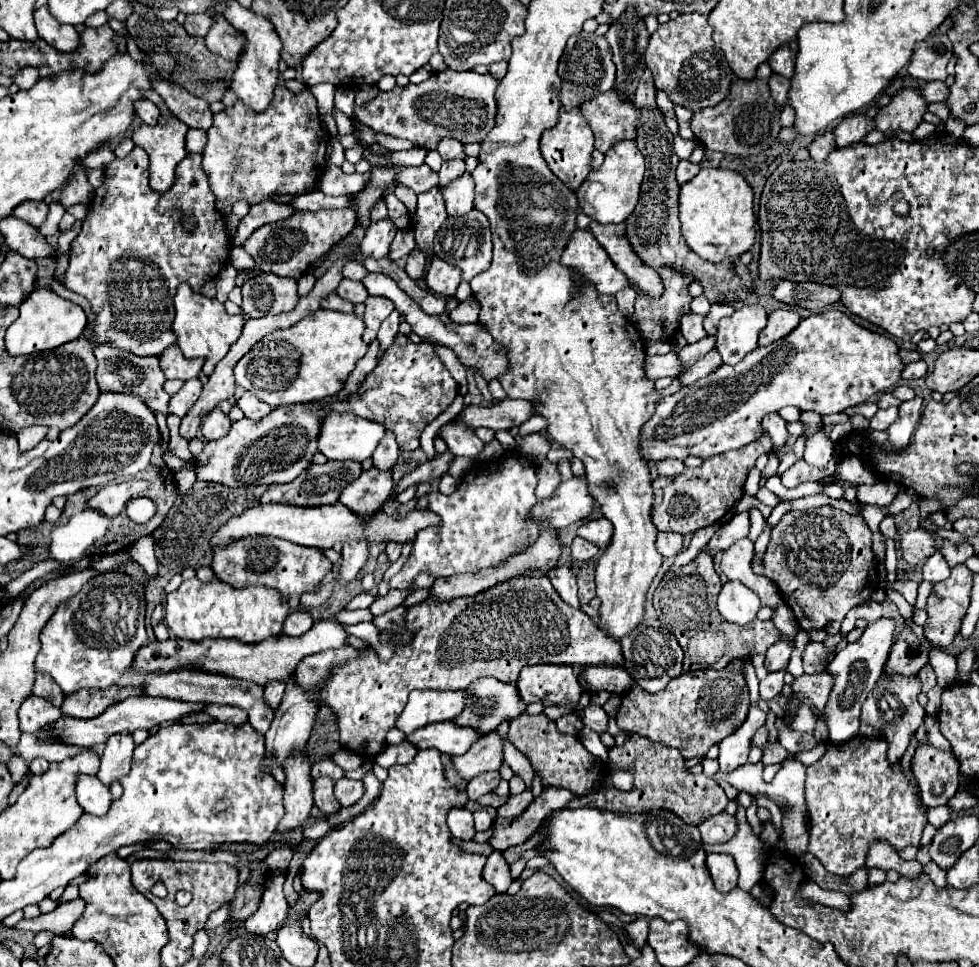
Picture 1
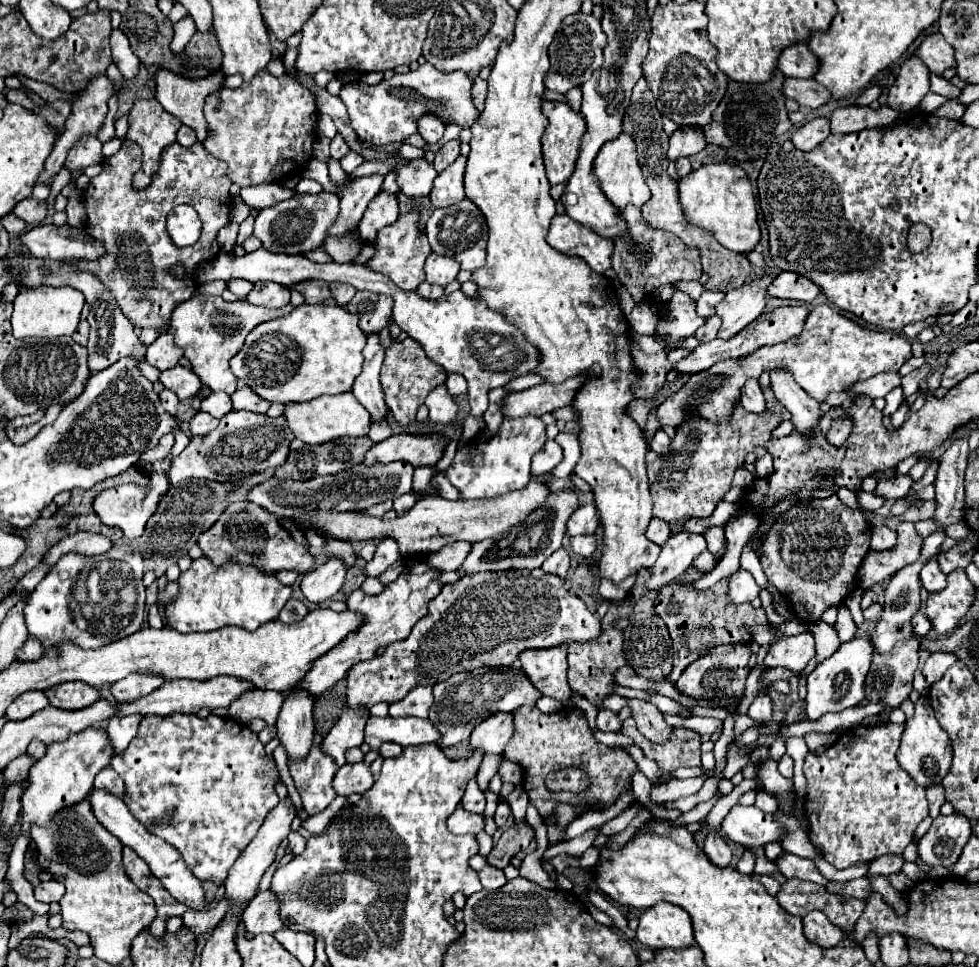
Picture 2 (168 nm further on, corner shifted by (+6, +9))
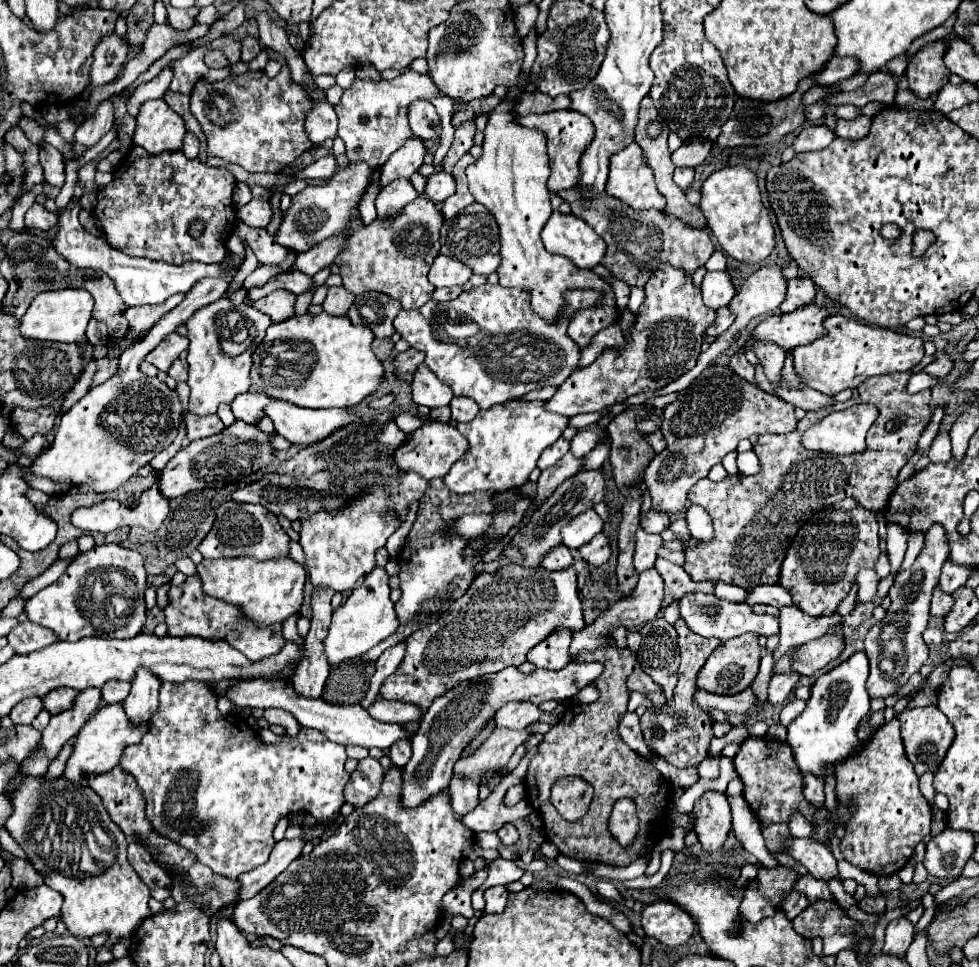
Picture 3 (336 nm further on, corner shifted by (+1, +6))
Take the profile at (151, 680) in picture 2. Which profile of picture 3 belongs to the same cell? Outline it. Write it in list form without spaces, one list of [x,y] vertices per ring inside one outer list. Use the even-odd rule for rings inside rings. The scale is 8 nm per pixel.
[[[110,682],[102,688],[102,698],[108,702],[108,704],[114,704],[114,702],[122,702],[128,694],[130,694],[130,688],[132,684],[126,684],[126,682]]]

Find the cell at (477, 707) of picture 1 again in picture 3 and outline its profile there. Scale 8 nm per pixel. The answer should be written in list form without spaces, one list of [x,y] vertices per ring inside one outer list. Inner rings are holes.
[[[570,662],[558,672],[534,670],[530,674],[518,668],[504,668],[502,672],[464,680],[446,694],[438,696],[424,718],[420,720],[418,732],[412,736],[412,758],[404,766],[404,806],[418,806],[428,796],[446,788],[452,778],[452,768],[460,758],[462,750],[474,740],[474,736],[494,718],[498,708],[508,702],[532,702],[542,704],[546,700],[566,700],[576,696],[584,686],[598,678],[602,664],[574,664]]]

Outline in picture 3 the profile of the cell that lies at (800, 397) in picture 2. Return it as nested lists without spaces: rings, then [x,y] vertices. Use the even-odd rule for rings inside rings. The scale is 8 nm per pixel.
[[[754,344],[754,354],[760,358],[766,378],[778,384],[782,380],[782,366],[786,360],[786,350],[778,348],[776,344]]]

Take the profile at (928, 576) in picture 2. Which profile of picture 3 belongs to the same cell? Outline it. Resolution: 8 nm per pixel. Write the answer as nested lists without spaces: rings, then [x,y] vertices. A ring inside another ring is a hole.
[[[936,586],[934,594],[932,594],[932,602],[930,602],[930,614],[932,616],[946,616],[946,612],[952,608],[952,596],[942,592],[940,586]]]

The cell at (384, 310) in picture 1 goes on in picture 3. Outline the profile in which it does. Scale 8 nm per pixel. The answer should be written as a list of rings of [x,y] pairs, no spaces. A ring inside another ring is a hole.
[[[366,292],[366,294],[356,296],[354,304],[348,310],[348,318],[354,324],[370,326],[374,336],[378,338],[390,338],[394,334],[392,320],[400,312],[400,308],[402,306],[386,294]]]

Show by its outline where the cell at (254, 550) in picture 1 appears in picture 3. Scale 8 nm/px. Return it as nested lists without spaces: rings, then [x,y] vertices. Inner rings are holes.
[[[226,502],[216,510],[216,522],[210,534],[198,546],[204,558],[240,558],[252,556],[256,560],[276,560],[290,554],[290,538],[284,528],[278,524],[278,518],[270,516],[260,504],[240,504]]]

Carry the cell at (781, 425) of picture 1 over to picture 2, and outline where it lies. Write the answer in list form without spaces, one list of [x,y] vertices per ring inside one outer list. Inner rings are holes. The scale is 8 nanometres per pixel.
[[[749,379],[749,381],[745,381],[745,385],[741,387],[741,405],[745,405],[745,409],[751,411],[751,413],[761,413],[761,411],[765,411],[763,391],[761,391],[757,379]]]

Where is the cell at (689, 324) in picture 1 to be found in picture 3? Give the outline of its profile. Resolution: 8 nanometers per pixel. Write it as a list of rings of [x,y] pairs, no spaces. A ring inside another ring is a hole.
[[[670,264],[662,268],[646,282],[646,300],[636,314],[636,326],[626,338],[622,354],[616,350],[604,350],[590,366],[572,372],[556,394],[544,402],[548,412],[562,416],[576,416],[584,412],[600,412],[606,406],[626,400],[632,394],[656,390],[688,372],[702,350],[704,332],[714,322],[716,312],[702,302],[700,288],[692,284],[692,278]]]

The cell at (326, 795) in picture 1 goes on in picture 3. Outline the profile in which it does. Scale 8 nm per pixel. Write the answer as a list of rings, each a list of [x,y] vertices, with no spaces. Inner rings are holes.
[[[162,684],[162,688],[160,688],[160,708],[154,714],[154,720],[150,720],[148,732],[142,736],[142,740],[138,744],[134,744],[134,746],[130,746],[122,752],[120,766],[136,778],[138,788],[142,790],[144,800],[146,800],[146,816],[148,816],[152,828],[160,836],[164,836],[164,838],[176,842],[178,846],[186,848],[188,852],[192,852],[202,864],[210,866],[212,872],[216,872],[220,876],[226,876],[230,880],[236,880],[242,872],[250,872],[250,870],[254,870],[256,866],[260,866],[268,860],[268,854],[274,848],[272,830],[284,814],[302,810],[302,812],[312,814],[316,820],[328,820],[330,816],[334,816],[344,804],[344,786],[350,780],[350,774],[344,770],[344,762],[346,762],[344,746],[328,740],[322,732],[302,728],[300,736],[296,736],[296,738],[284,736],[284,740],[280,744],[270,746],[270,744],[264,744],[260,740],[260,736],[248,726],[248,722],[242,716],[238,716],[238,714],[220,714],[216,710],[216,700],[218,700],[216,694],[206,684]]]

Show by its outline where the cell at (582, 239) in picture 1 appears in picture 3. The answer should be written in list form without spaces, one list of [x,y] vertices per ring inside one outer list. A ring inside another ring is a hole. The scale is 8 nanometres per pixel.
[[[558,210],[546,222],[546,226],[542,230],[542,242],[548,252],[570,258],[578,268],[596,268],[602,262],[602,256],[606,254],[604,240],[594,232],[594,228],[590,224],[586,224],[582,218],[578,218],[574,214],[560,214]]]

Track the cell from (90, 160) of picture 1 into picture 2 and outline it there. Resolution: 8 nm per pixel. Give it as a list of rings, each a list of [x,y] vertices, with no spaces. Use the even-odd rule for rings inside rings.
[[[97,75],[93,81],[89,81],[89,85],[81,91],[81,95],[77,97],[77,101],[73,103],[73,113],[69,115],[67,123],[65,123],[65,131],[63,135],[57,139],[57,143],[53,145],[53,151],[51,155],[47,157],[45,161],[45,171],[41,171],[41,177],[37,179],[37,183],[47,183],[51,177],[55,177],[59,173],[59,169],[63,167],[65,163],[65,157],[67,157],[67,151],[75,145],[75,141],[79,141],[79,137],[83,135],[97,135],[99,127],[103,125],[105,121],[105,115],[107,115],[107,101],[109,97],[115,93],[113,89],[113,81],[107,77],[107,75]]]

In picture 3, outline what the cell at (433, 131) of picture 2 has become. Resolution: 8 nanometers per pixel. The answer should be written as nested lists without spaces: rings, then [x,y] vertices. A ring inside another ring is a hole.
[[[426,100],[410,104],[410,128],[420,140],[438,140],[442,136],[442,124],[436,108]]]

